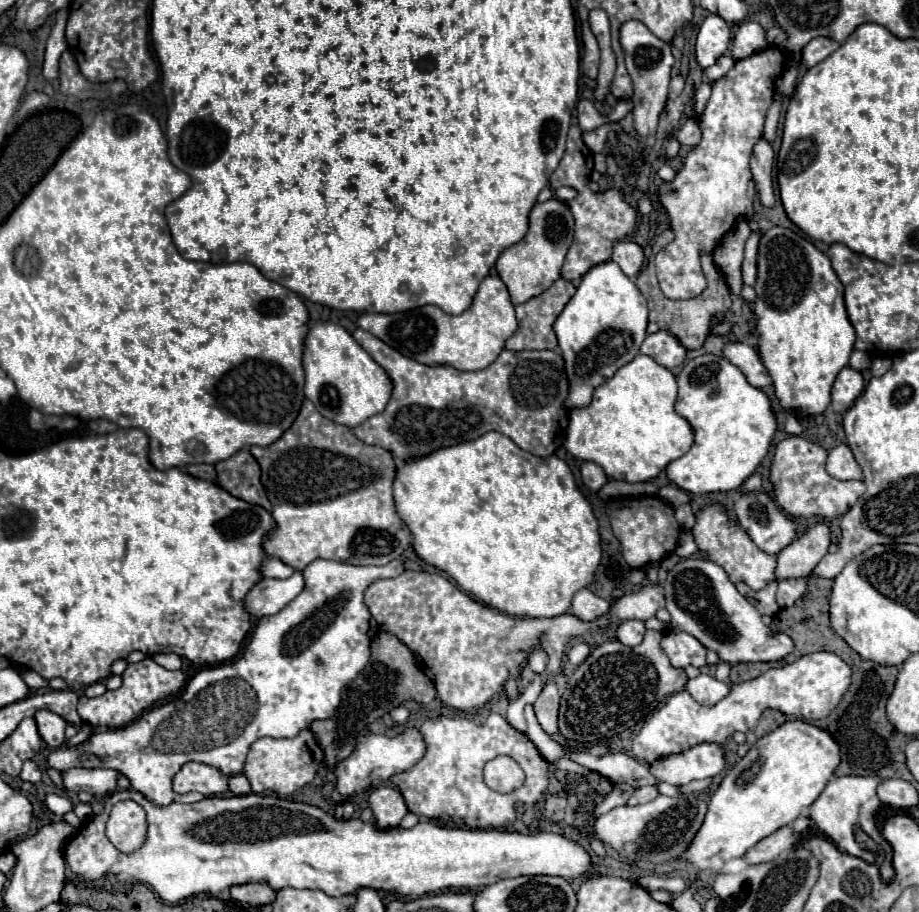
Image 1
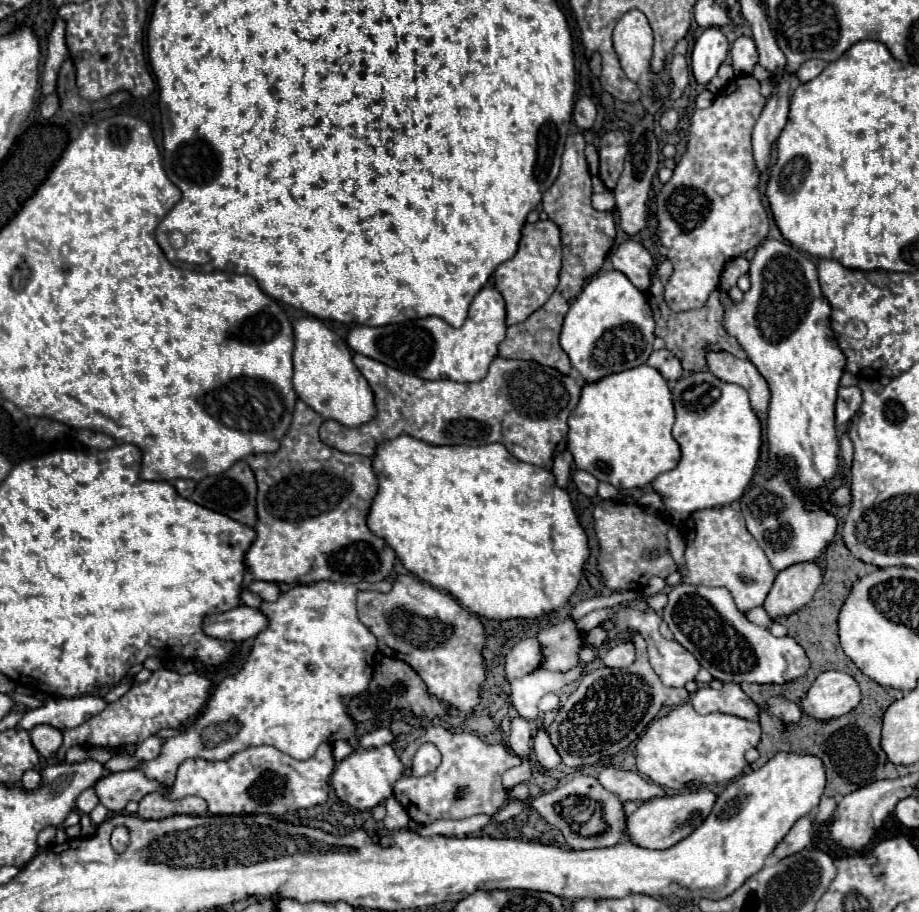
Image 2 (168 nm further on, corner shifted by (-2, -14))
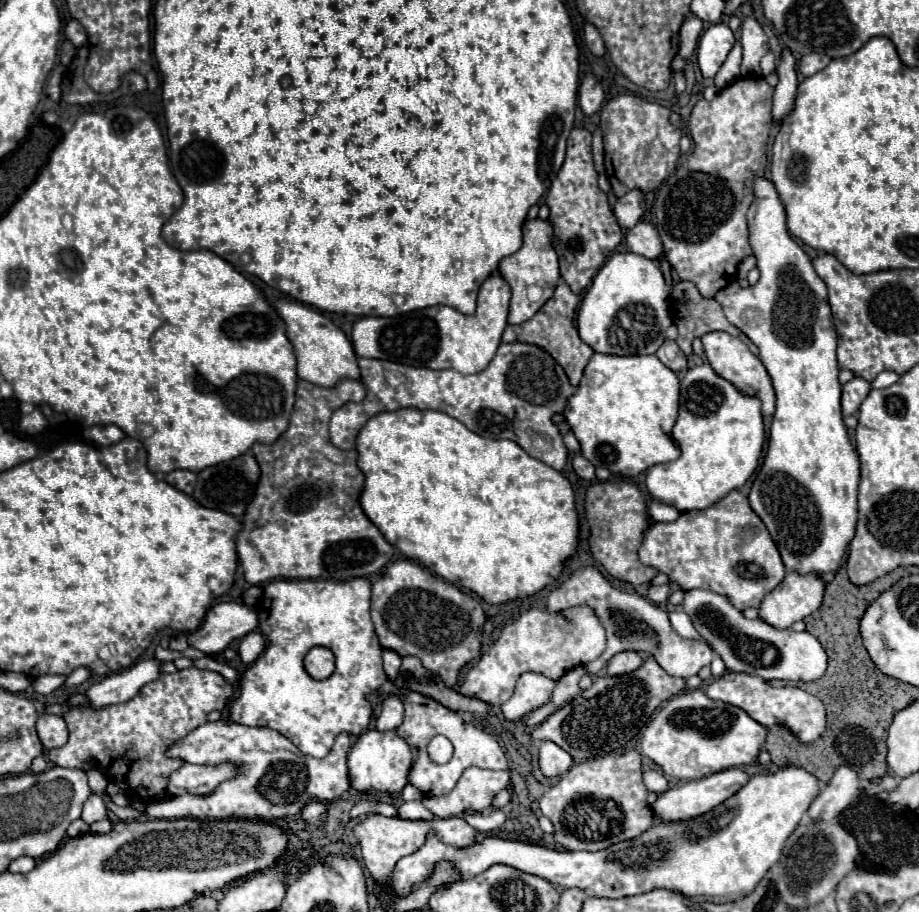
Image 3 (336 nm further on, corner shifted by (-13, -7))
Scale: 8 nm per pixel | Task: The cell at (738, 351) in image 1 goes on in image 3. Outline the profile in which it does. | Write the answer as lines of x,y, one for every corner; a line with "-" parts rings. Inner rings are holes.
712,331
712,333
706,333
702,337
702,345
704,345
704,355
706,355
706,361
708,365
714,369
716,375
724,377
726,381
730,381
740,393
744,395
752,395
752,397
758,397
762,401
762,415
774,415
774,403
776,403
776,397
774,397
774,387
772,387
772,381
770,381
770,375
768,371
764,369
762,361
750,353
750,349
746,347
746,343
742,343
740,339
728,335
728,333
722,333
722,331

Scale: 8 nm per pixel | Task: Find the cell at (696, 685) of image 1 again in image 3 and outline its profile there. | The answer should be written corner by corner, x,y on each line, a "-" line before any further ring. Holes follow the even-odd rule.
728,671
706,687
706,695
710,699
724,701
724,703
744,709
754,721
758,721
766,729
770,729
772,725
788,727
796,735
796,739
804,745
810,745
812,741
822,737
822,733
826,729
826,711
818,697
814,697
798,687
772,687
772,685
768,685
768,681
764,681
762,677
756,677
756,675

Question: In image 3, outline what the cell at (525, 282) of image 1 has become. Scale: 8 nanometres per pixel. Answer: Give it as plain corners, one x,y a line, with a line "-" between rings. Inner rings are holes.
532,219
526,221
522,227
522,247
514,253
508,255
500,261
500,275
506,279
506,283
512,289
512,299
510,299
510,311
508,311
508,323
524,323
528,321
554,293
558,279
560,279
560,269
558,269
558,257
552,247
552,225
542,219

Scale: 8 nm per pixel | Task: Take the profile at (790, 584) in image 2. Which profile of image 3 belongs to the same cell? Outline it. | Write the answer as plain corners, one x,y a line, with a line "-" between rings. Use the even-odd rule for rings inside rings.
788,573
784,581
764,597
758,617
776,629
788,629
822,605
822,593
824,581
818,575

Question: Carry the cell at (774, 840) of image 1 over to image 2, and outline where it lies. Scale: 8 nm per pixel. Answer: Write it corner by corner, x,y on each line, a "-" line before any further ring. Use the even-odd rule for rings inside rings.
803,816
789,830
789,834
775,846
773,856
781,860
785,856
791,856
793,852
801,852
801,848
805,848
811,842
811,832
813,832
813,820
811,816

